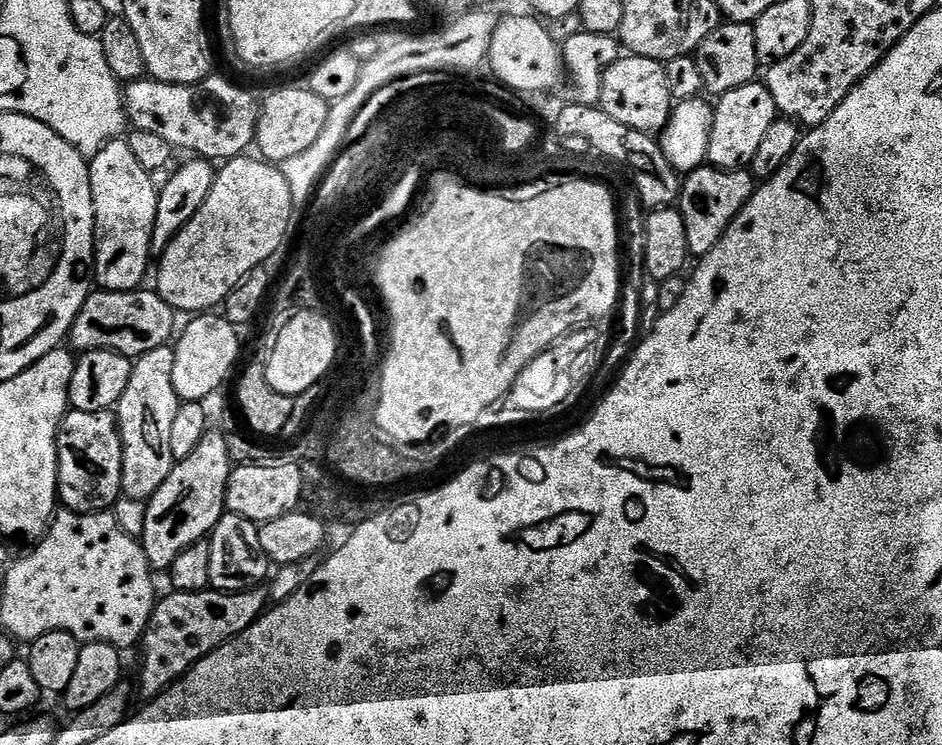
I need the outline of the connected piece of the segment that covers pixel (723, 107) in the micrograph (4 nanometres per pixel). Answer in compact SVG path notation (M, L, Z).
M752 81L723 93L715 105L707 161L715 168L742 170L749 167L768 128L778 119L776 103L765 83Z

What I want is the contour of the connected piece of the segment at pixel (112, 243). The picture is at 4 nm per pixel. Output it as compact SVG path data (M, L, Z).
M127 139L109 140L98 154L91 157L88 173L90 190L94 202L94 226L96 227L96 262L94 280L106 292L135 292L148 276L148 263L154 260L152 250L152 231L154 218L158 214L158 184L153 173L142 170L138 158L130 151Z

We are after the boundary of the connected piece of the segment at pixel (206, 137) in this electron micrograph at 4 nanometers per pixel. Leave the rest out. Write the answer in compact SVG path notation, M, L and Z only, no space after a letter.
M213 74L199 84L167 84L161 80L136 80L123 89L124 110L135 130L150 130L170 142L173 149L185 148L209 162L227 162L243 156L256 139L258 100L244 88Z

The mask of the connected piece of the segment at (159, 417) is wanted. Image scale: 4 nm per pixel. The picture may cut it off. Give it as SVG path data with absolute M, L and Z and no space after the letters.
M165 346L135 357L126 394L122 394L114 409L124 446L122 486L127 499L147 502L158 486L166 482L174 463L170 454L170 433L181 403L179 394L174 390L173 349Z

